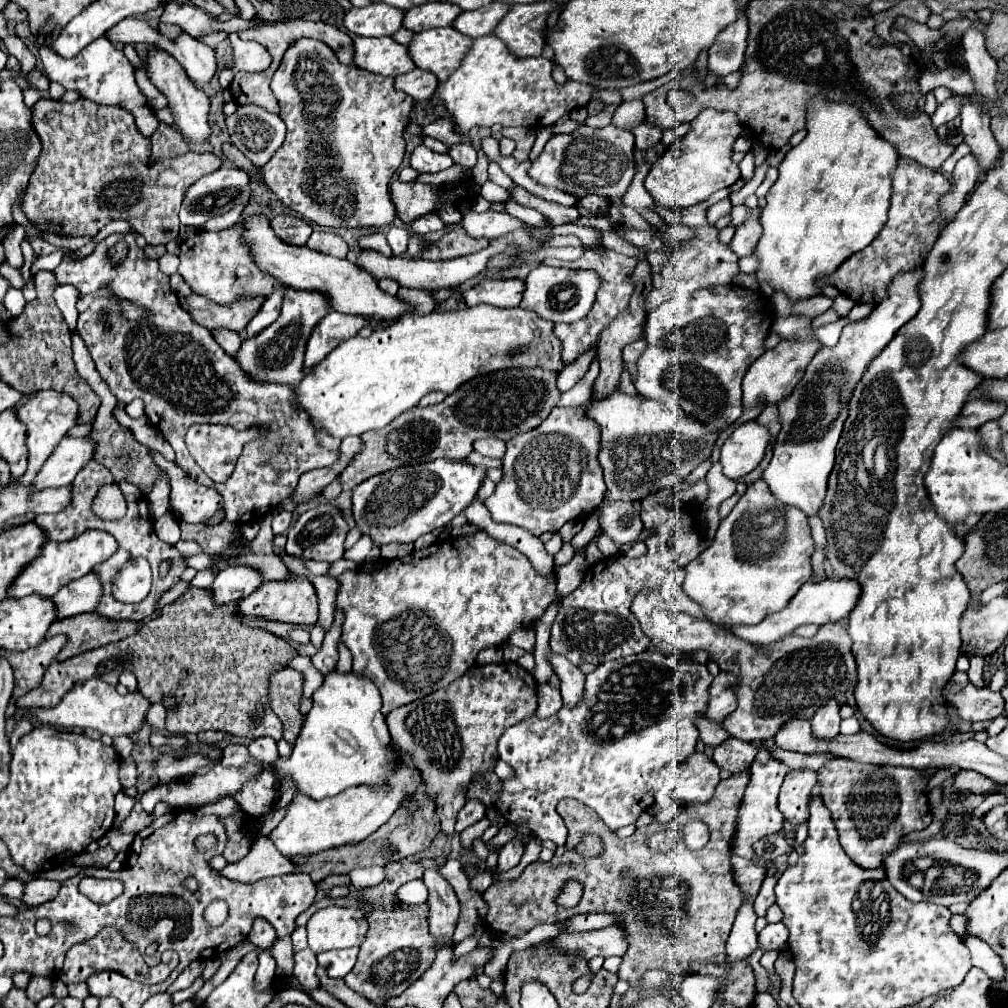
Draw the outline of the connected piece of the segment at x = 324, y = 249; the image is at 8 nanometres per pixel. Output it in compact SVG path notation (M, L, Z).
M324 230L312 232L312 236L308 238L308 248L318 250L322 254L336 256L336 258L346 258L348 254L348 244L338 234L324 232Z

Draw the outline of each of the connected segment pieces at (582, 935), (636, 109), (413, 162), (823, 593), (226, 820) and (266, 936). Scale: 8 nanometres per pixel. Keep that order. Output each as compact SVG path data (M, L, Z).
M608 926L602 930L592 932L576 932L576 934L560 934L554 942L554 946L562 952L574 952L582 958L594 958L594 956L624 956L628 950L628 942L624 940L622 928Z
M632 100L632 102L622 102L616 112L612 124L624 130L632 130L644 120L644 104L642 100Z
M420 144L412 156L410 156L410 168L414 168L416 172L440 172L440 170L446 170L448 166L452 166L452 158L448 154L438 154L438 152L432 152L430 148L426 148L424 144Z
M824 578L822 582L806 582L784 610L768 614L768 618L764 618L756 626L734 626L732 632L736 636L740 636L742 640L758 644L758 646L770 644L770 642L776 642L778 638L784 638L786 634L792 634L794 628L798 628L802 624L822 626L828 622L844 620L854 610L860 594L862 594L862 588L860 588L858 580L852 580L852 578Z
M232 814L232 816L220 816L220 822L224 824L226 836L228 836L222 856L226 858L226 862L238 862L248 854L248 840L250 840L252 828L256 828L260 818Z
M258 918L258 922L254 922L254 926L252 926L252 932L250 932L248 940L254 946L258 946L258 948L264 950L264 948L270 948L274 944L276 932L274 932L274 928L268 922L262 922L262 918Z

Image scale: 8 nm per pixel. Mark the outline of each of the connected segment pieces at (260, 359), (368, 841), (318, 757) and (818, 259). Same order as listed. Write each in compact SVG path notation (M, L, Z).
M280 286L280 288L284 290L280 318L274 324L270 324L266 330L262 330L256 338L244 340L236 360L258 382L278 382L278 384L286 382L290 386L296 386L300 378L304 378L302 354L306 348L306 338L310 338L314 322L320 322L328 314L330 304L326 302L326 296L318 292L302 292L290 286Z
M420 788L414 794L414 804L416 804L414 812L410 812L406 806L400 808L394 814L394 818L390 818L390 822L380 826L374 834L370 834L370 838L364 838L362 842L338 846L334 850L310 854L310 856L290 856L290 862L298 864L296 866L298 870L294 870L294 872L306 872L312 878L312 882L318 884L332 874L348 874L348 872L352 872L356 868L364 868L364 866L386 866L388 862L404 860L408 856L414 856L414 854L426 850L430 846L430 842L434 840L434 836L440 832L440 818L436 814L436 802L424 788Z
M328 672L322 686L312 694L314 706L306 718L302 734L296 738L292 756L288 760L278 758L270 768L278 780L290 776L296 784L296 792L302 792L314 800L340 794L350 786L384 786L388 774L394 772L394 764L388 762L386 746L392 742L386 720L380 712L382 700L374 682L354 672Z
M814 98L810 104L818 106L818 112L808 112L806 138L794 146L778 166L780 176L768 190L766 206L760 214L764 232L754 248L754 256L760 262L754 272L756 280L760 284L770 284L776 292L784 292L792 302L820 294L816 282L830 276L846 258L868 246L872 238L878 236L886 224L892 194L892 178L888 176L894 166L886 166L886 162L892 164L900 158L894 146L882 142L882 138L878 138L878 134L866 126L866 118L858 114L854 106L822 102L822 98Z

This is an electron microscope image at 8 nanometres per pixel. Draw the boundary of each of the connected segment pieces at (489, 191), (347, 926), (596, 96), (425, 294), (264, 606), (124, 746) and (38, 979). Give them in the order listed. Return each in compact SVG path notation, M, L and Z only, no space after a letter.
M486 182L482 188L480 188L480 196L486 198L488 202L506 202L510 198L510 192L506 188L500 188L496 186L494 182Z
M328 906L306 924L308 948L316 954L332 948L360 946L368 934L368 920L358 906Z
M596 90L592 94L592 100L600 100L604 104L620 104L622 96L618 90Z
M400 288L398 298L404 302L410 302L412 306L418 306L418 314L430 314L436 308L434 294L428 290L416 290L416 288Z
M298 576L294 582L262 582L250 596L242 598L236 604L236 612L244 618L266 618L266 620L276 620L276 622L288 622L288 624L304 624L304 626L314 626L318 620L318 598L314 586Z
M118 736L113 738L113 747L121 759L131 756L133 745L134 743L130 737Z
M34 976L26 988L26 994L32 1002L40 1002L42 998L50 996L52 994L52 984L54 984L54 978L44 978L44 976Z

